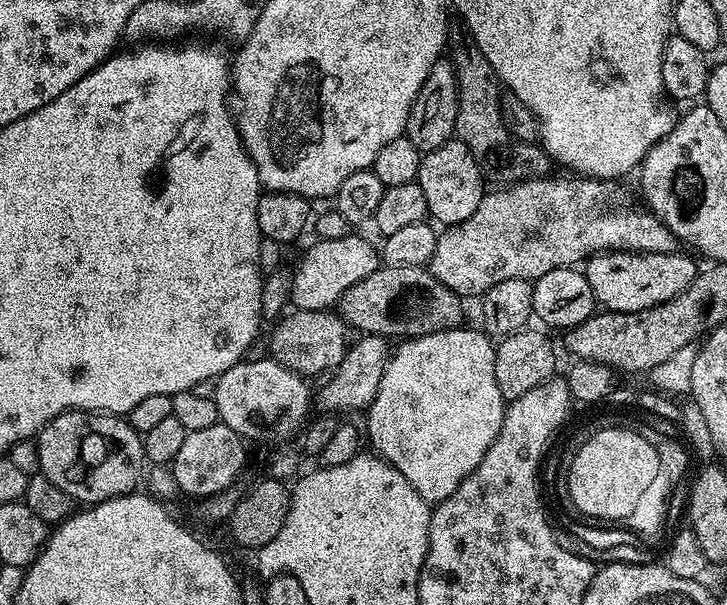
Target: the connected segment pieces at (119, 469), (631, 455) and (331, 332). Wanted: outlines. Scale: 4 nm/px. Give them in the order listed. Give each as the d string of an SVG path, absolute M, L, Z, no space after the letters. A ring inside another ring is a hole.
M64 412L38 433L35 444L36 456L40 459L39 471L73 502L81 500L84 506L129 495L139 480L141 483L146 468L141 433L116 414Z
M604 428L601 432L592 432L588 440L574 454L574 458L567 461L568 467L568 496L577 508L579 515L591 518L597 522L624 522L631 511L635 498L644 492L648 480L656 476L656 452L652 452L652 444L642 438L642 434L633 428Z
M296 308L289 311L280 322L281 324L272 332L271 359L294 370L299 376L313 378L312 376L318 375L319 372L327 373L329 370L335 370L349 350L350 329L335 311L315 312Z

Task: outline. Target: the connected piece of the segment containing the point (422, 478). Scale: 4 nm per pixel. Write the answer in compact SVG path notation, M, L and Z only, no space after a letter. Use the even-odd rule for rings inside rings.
M461 326L454 330L442 330L434 334L426 334L425 336L414 336L405 339L396 348L396 353L387 357L384 373L378 382L378 394L372 399L372 403L366 409L368 415L368 432L366 428L366 440L372 443L371 451L379 456L388 464L393 464L398 471L406 478L406 482L410 482L410 486L414 486L414 490L418 490L418 494L423 500L429 502L439 502L450 498L450 494L454 494L454 490L458 490L458 486L466 477L473 472L478 466L478 462L482 462L482 458L486 454L486 450L490 450L490 446L498 438L500 427L504 421L504 409L506 402L502 398L502 394L498 390L498 378L494 378L494 358L496 350L493 341L489 339L483 331L468 328L469 326Z

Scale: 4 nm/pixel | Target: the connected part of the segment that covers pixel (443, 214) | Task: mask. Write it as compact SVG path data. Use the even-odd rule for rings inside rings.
M455 138L438 146L438 150L421 155L415 183L420 184L422 194L426 194L428 216L440 226L466 222L466 218L478 210L478 202L482 202L486 191L484 174L478 162L474 162L474 154L470 154L468 147Z

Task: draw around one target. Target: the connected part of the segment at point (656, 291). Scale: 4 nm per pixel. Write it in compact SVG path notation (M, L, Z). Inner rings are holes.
M679 251L657 252L601 252L583 265L584 277L590 282L597 305L610 312L637 312L658 306L686 290L698 275L693 257L680 256Z

